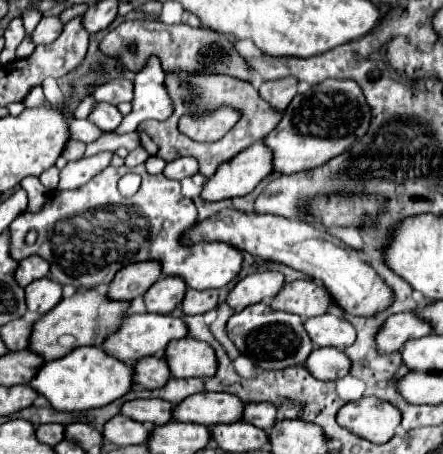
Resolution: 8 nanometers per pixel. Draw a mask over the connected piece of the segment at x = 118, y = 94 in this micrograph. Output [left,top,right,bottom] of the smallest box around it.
[94,79,132,105]

